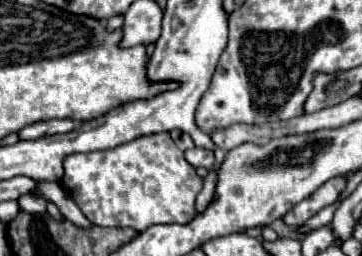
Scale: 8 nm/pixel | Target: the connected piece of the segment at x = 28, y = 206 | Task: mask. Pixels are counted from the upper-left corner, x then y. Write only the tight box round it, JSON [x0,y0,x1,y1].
[17,193,45,213]

